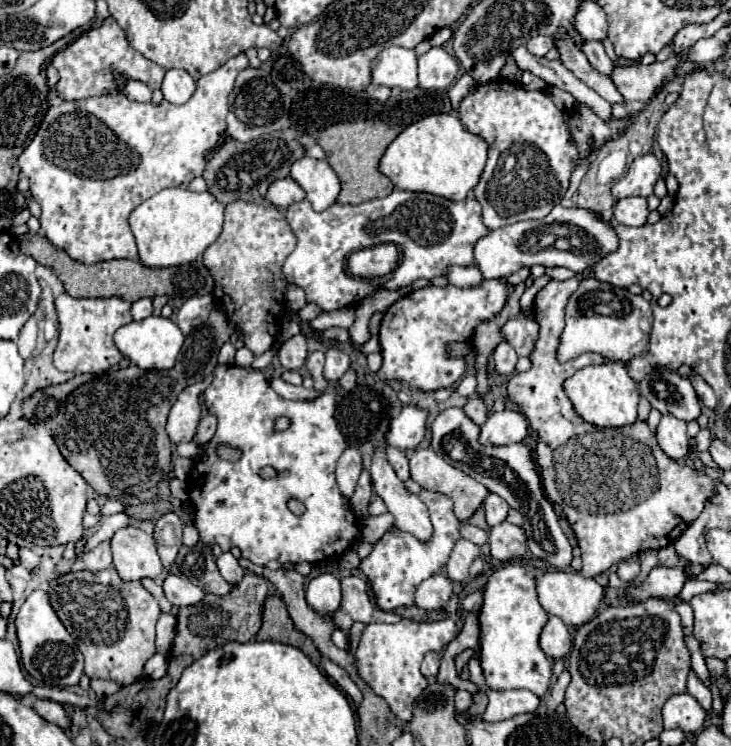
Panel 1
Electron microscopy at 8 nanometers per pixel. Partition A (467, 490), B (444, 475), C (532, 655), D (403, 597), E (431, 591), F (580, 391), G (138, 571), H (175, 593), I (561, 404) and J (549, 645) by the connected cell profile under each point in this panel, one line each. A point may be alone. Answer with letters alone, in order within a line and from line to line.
A B
C
D
E
F
G
H
I
J

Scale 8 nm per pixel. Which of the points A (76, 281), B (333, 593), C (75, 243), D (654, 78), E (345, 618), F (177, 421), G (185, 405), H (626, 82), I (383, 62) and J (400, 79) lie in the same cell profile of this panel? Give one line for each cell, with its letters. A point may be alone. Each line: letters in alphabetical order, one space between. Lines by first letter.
A
B
C
D H
E
F G
I J

